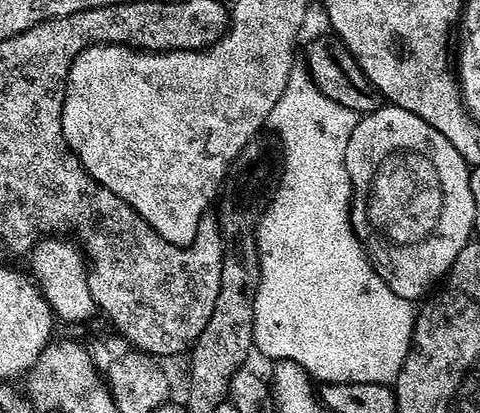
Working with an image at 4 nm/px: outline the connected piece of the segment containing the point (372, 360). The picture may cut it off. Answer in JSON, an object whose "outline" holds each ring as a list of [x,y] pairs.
{"outline":[[[295,70],[290,74],[290,81],[284,86],[284,94],[280,94],[280,102],[276,102],[276,106],[272,106],[272,114],[268,121],[269,131],[274,131],[273,135],[280,141],[282,149],[282,178],[278,181],[278,189],[276,194],[270,200],[270,204],[262,211],[262,217],[258,223],[258,257],[260,258],[260,286],[256,294],[256,302],[254,303],[254,348],[262,356],[267,356],[270,362],[281,362],[283,360],[290,360],[294,364],[304,369],[311,378],[322,384],[351,384],[352,382],[376,382],[377,384],[390,384],[397,380],[400,370],[404,366],[404,358],[410,353],[410,346],[414,342],[414,318],[416,315],[416,308],[413,303],[404,298],[400,298],[400,294],[396,294],[386,285],[374,270],[374,265],[370,263],[370,257],[367,256],[365,248],[362,246],[362,241],[359,240],[358,235],[354,233],[354,228],[350,225],[350,179],[348,178],[348,170],[346,169],[346,147],[350,141],[350,135],[355,126],[357,126],[360,119],[359,113],[348,110],[348,106],[340,106],[340,102],[332,102],[332,98],[328,98],[321,90],[316,87],[313,79],[306,70]]]}

